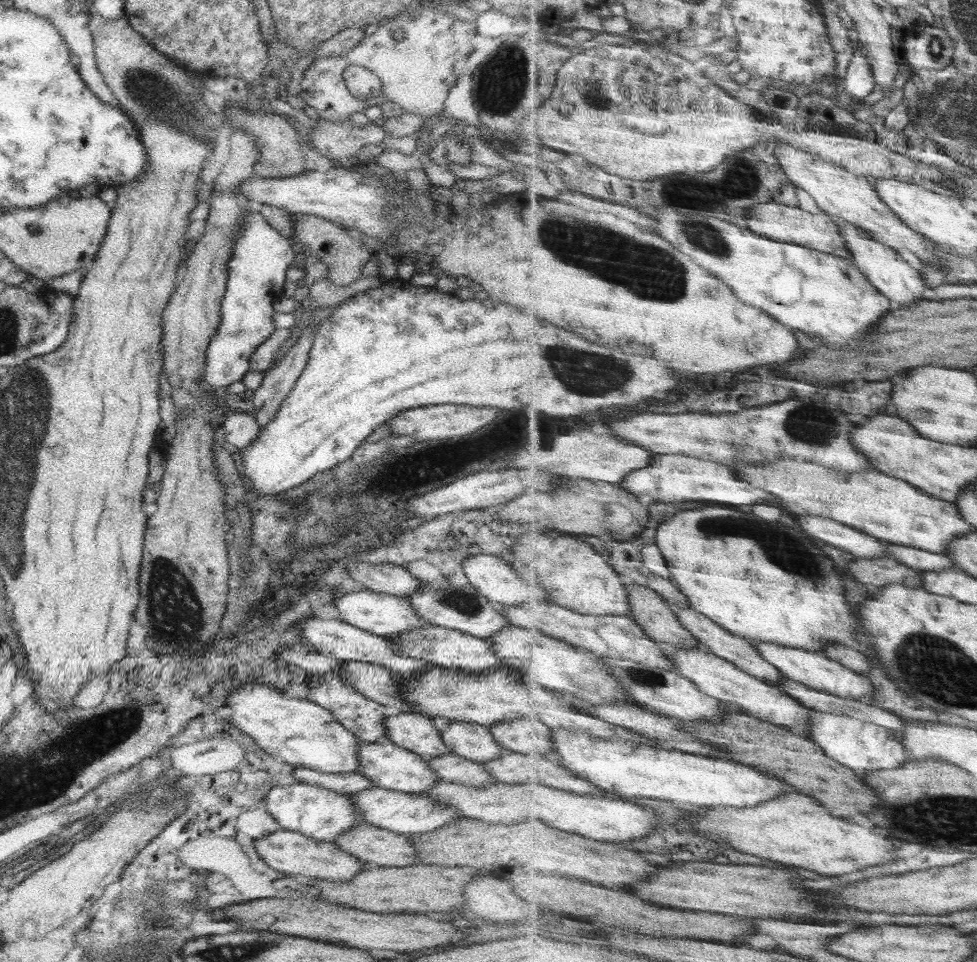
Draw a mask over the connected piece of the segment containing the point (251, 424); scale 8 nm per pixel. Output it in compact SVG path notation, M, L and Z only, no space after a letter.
M230 411L219 428L221 441L230 442L240 450L248 447L260 433L255 418L247 412Z

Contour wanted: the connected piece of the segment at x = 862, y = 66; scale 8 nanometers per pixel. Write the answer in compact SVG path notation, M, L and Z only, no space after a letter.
M858 49L845 76L845 90L861 102L876 90L876 86L872 61Z

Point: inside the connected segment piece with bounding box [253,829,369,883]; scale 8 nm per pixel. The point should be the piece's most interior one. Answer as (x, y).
(289, 852)

